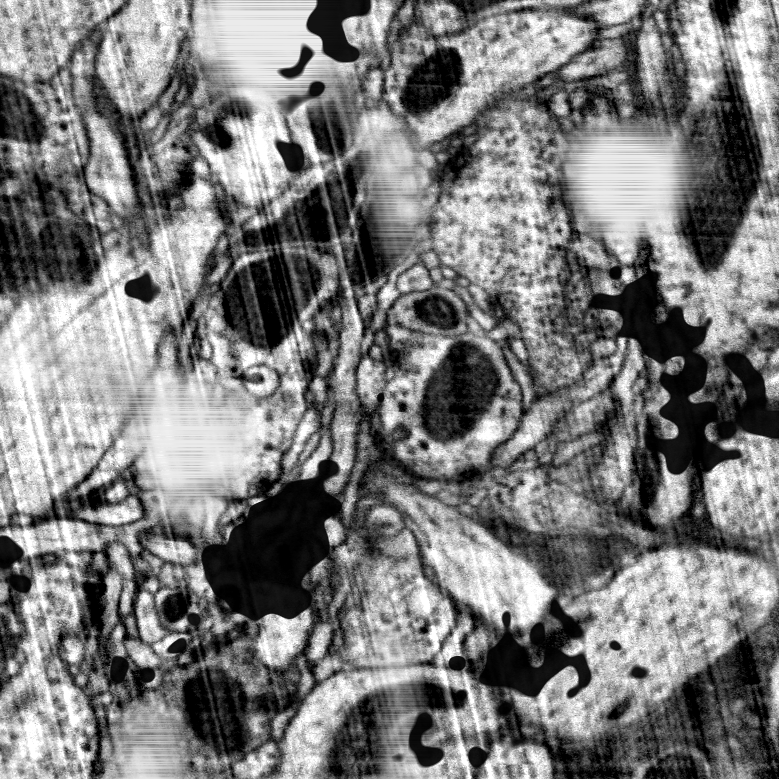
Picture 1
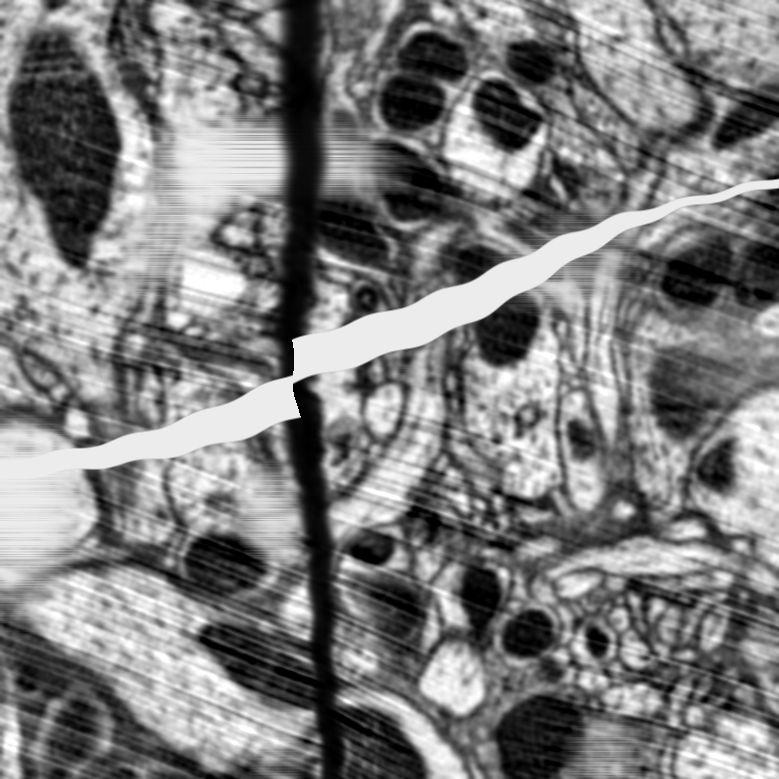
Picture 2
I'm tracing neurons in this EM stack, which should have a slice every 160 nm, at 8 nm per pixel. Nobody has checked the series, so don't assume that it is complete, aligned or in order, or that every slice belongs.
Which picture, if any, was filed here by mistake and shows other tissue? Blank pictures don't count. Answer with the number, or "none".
none

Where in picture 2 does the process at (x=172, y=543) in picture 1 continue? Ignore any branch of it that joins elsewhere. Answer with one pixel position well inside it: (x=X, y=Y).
(x=578, y=583)

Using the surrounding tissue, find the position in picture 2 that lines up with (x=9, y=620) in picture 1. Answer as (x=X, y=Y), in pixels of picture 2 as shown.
(x=765, y=635)

